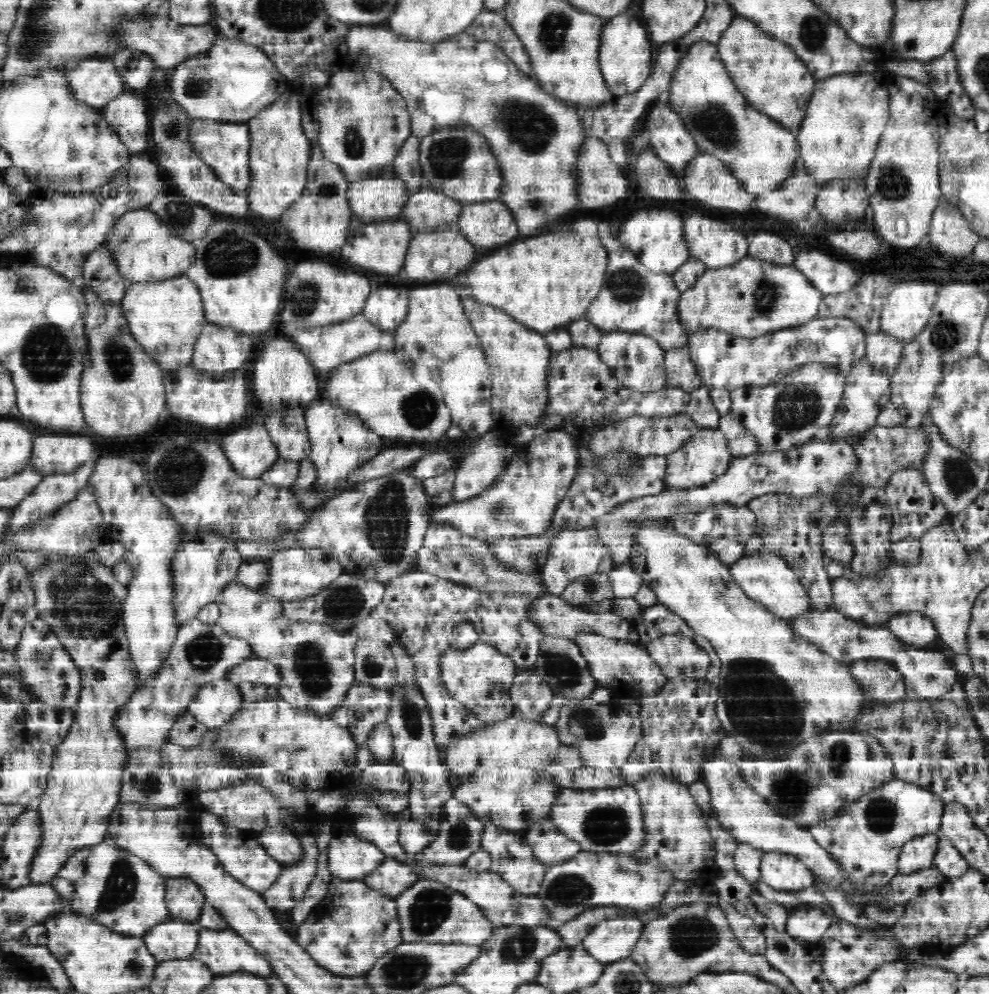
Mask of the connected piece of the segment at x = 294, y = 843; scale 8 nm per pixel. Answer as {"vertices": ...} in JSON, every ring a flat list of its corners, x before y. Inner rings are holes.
{"vertices":[[280,828,267,829,257,832,257,838,276,860,284,866,296,866,304,860,304,848,295,834,280,832]]}

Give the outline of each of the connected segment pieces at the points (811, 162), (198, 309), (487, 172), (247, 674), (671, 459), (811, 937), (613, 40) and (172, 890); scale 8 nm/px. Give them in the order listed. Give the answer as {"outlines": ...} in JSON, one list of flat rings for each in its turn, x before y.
{"outlines":[[[868,72,836,73,817,81,798,136,799,158,816,184,836,178,864,178,889,120,887,80,876,82]],[[186,273,165,280,133,281,128,284,120,304,132,336,157,364,167,372,191,365,194,345,206,323,199,286]],[[470,123,446,125,420,139,419,163,424,185,464,204,499,198,503,175,498,159,492,154,487,137,478,134]],[[254,656,233,666,224,677,234,681,236,685,246,680,254,685,264,684,276,688,281,681,280,671,277,666,263,658]],[[700,428,690,440,676,449,676,452,667,456,666,489,688,489,712,483,723,476,734,458,727,434,724,434,723,430]],[[800,906,789,909,786,932,807,944,813,944,832,926,832,918,818,908]],[[620,13,620,16,606,20,602,30,602,44,599,48,599,65,604,80,616,96,631,95,639,91,652,72,652,44,647,27,642,20]],[[191,877,165,878,168,911,171,919,198,922,202,908,205,908,205,896,198,881]]]}

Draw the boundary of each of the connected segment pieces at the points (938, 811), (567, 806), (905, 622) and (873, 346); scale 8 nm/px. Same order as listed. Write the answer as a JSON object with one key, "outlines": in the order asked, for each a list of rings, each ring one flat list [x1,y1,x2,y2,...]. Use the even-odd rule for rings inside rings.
{"outlines":[[[894,778,886,786,846,806,836,818,810,826,810,832,814,840,843,865,850,881,864,883,866,889,873,889,886,881,892,882,899,873,898,856,906,842,940,832,945,806,940,796]],[[634,787,558,790,558,802,553,802,552,822,570,840,576,840,582,851,596,853,634,853,647,844,647,829,640,796]],[[906,612,892,617,887,623,900,641,916,648,924,647,939,638,935,623,920,612]],[[881,331,868,334,866,339,866,361,880,373,894,373,903,356,903,341]]]}

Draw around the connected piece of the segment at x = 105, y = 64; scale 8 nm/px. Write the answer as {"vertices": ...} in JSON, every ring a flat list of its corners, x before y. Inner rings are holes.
{"vertices":[[84,58,69,67,64,76,72,98,96,110,102,110,111,99,126,92,112,60]]}

